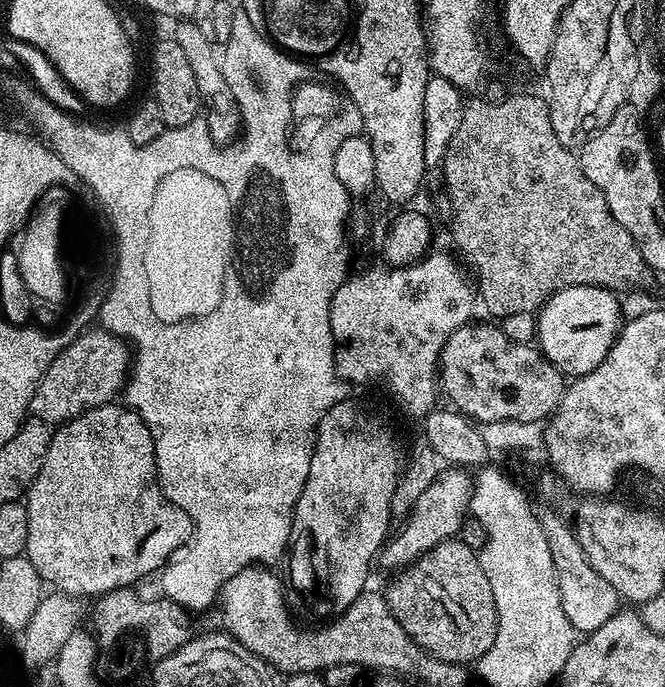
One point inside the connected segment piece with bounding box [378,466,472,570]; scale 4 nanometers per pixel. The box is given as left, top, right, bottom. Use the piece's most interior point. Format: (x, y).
(437, 515)

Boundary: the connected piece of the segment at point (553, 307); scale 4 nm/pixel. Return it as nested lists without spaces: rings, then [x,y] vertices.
[[[569,284],[544,301],[536,321],[536,340],[545,358],[559,368],[565,377],[575,378],[592,370],[598,362],[602,362],[602,358],[616,341],[618,325],[621,323],[620,304],[616,301],[616,296],[613,289],[603,288],[600,284]]]

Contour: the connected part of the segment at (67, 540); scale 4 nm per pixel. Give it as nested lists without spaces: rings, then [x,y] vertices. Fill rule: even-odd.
[[[120,402],[103,404],[94,410],[84,412],[81,416],[76,416],[73,420],[59,425],[53,431],[52,441],[46,450],[46,458],[42,462],[42,470],[38,470],[34,482],[28,487],[26,507],[28,533],[26,534],[24,551],[45,585],[51,586],[57,593],[64,593],[65,596],[99,598],[106,595],[107,592],[113,592],[119,588],[132,588],[143,576],[148,576],[151,572],[153,574],[159,573],[164,565],[177,555],[194,535],[192,519],[181,508],[175,508],[164,497],[164,491],[160,488],[160,482],[156,478],[154,442],[150,438],[150,430],[146,426],[146,422],[142,422],[142,418],[137,412],[133,412],[131,408]]]

